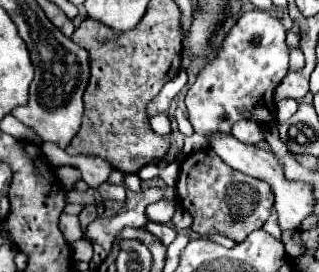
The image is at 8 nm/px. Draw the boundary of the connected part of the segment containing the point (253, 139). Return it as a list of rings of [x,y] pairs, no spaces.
[[[240,120],[234,123],[231,134],[247,145],[256,145],[265,140],[262,124],[252,120]]]

